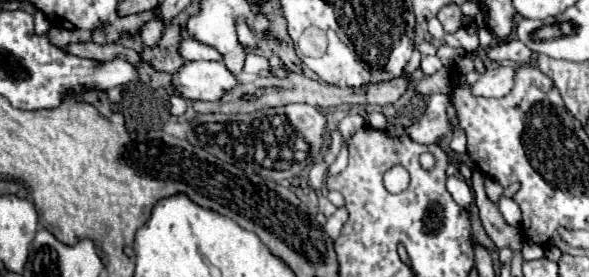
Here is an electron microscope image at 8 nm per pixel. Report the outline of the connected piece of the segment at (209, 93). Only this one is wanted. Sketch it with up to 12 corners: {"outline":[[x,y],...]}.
{"outline":[[188,62],[172,86],[190,100],[220,100],[238,84],[222,62]]}

